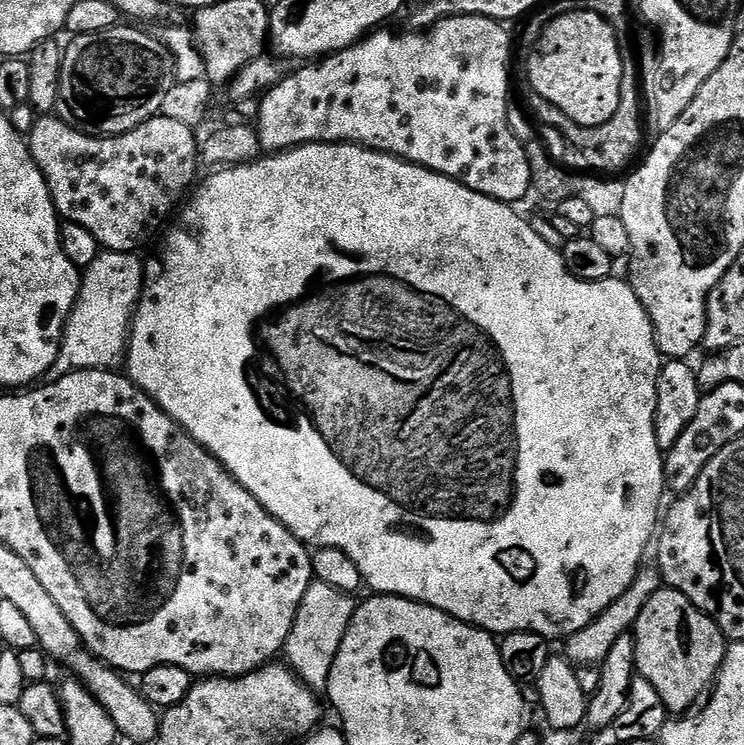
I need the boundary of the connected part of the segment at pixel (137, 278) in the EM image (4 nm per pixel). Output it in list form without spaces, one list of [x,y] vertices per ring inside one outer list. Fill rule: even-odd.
[[[101,251],[100,256],[83,273],[80,293],[64,330],[60,353],[51,375],[65,376],[82,370],[116,370],[128,355],[128,338],[140,293],[146,287],[144,264],[139,255],[130,252]],[[120,364],[120,365],[119,365]]]

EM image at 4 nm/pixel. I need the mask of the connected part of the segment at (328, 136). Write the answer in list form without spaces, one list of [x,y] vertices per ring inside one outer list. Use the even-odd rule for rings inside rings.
[[[455,16],[454,18],[446,18],[442,22],[438,22],[433,28],[427,30],[407,30],[408,32],[402,33],[401,36],[395,36],[392,32],[384,32],[388,30],[376,30],[365,36],[359,44],[355,44],[352,48],[347,48],[341,52],[334,52],[330,56],[323,57],[319,62],[305,63],[303,66],[297,67],[300,68],[297,72],[292,72],[289,76],[287,73],[273,88],[263,93],[262,99],[259,101],[259,103],[261,102],[260,117],[254,120],[254,127],[260,139],[260,147],[265,153],[275,154],[277,152],[289,152],[291,148],[301,148],[304,144],[358,144],[362,148],[373,148],[376,152],[385,152],[391,156],[396,156],[400,160],[428,168],[431,172],[437,172],[443,176],[454,178],[458,183],[465,184],[470,190],[474,190],[478,194],[486,194],[490,198],[502,201],[504,204],[519,205],[519,200],[522,199],[528,191],[533,191],[534,181],[532,178],[532,167],[528,161],[528,148],[525,147],[525,145],[520,145],[520,140],[516,137],[516,132],[512,129],[511,122],[508,121],[508,59],[512,56],[512,40],[508,37],[508,32],[504,28],[507,27],[499,20],[491,20],[490,18],[482,18],[481,16]]]

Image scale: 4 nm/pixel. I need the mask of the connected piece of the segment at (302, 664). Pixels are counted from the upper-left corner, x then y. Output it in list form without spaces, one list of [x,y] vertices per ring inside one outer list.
[[[315,582],[306,590],[306,594],[302,594],[302,606],[298,606],[298,614],[290,630],[290,638],[284,643],[282,656],[301,682],[313,690],[328,687],[334,658],[338,658],[338,646],[342,646],[342,638],[346,638],[346,630],[358,607],[357,601],[352,600],[355,599],[347,592]]]

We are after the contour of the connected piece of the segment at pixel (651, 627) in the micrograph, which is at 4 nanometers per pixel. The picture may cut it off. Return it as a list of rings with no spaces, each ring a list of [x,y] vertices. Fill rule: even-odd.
[[[664,586],[660,591],[642,606],[642,614],[638,614],[634,629],[636,637],[636,666],[635,671],[658,690],[658,698],[668,707],[669,713],[684,714],[697,707],[696,699],[703,697],[715,685],[720,674],[720,667],[724,665],[726,651],[726,637],[724,631],[718,627],[686,594]]]

